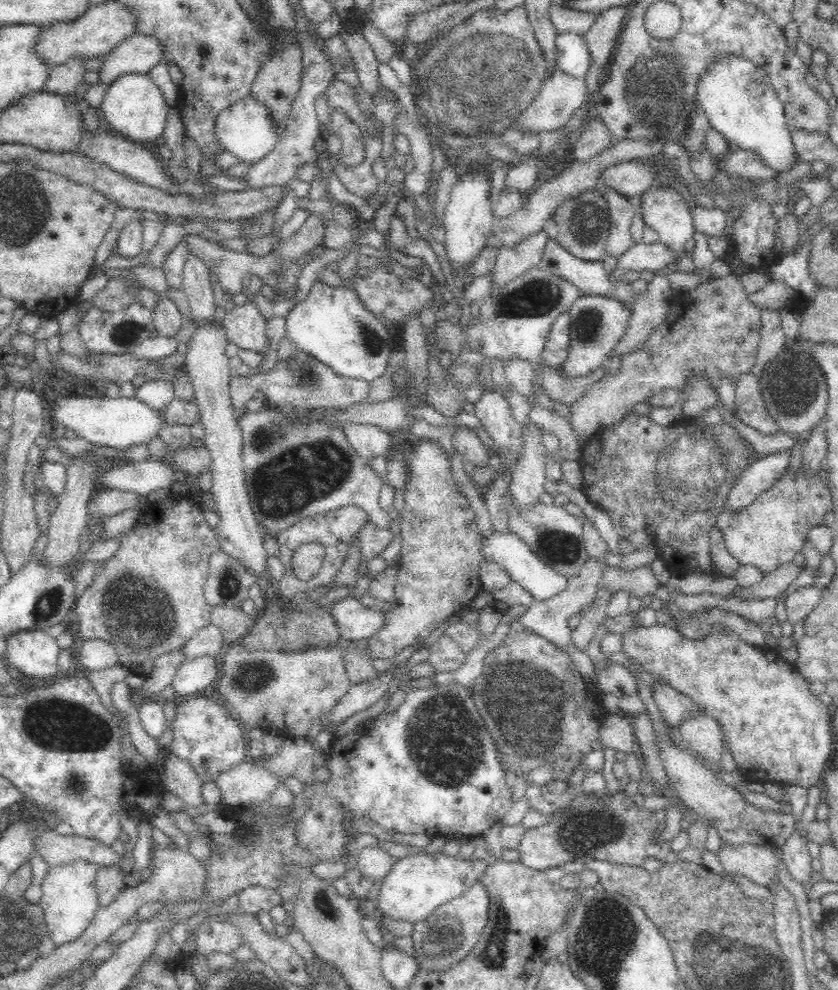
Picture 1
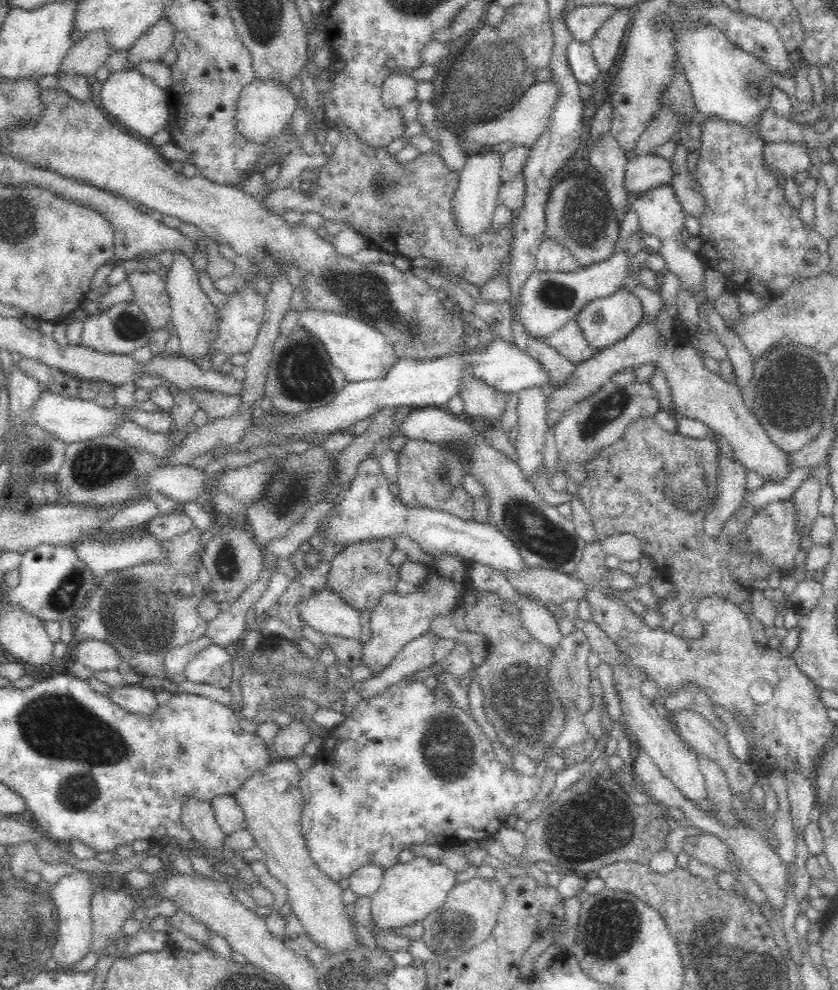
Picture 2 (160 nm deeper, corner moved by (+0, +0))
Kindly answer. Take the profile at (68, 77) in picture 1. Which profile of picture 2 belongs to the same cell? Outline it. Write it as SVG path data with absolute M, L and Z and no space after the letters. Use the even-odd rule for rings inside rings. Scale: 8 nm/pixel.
M93 33L85 40L72 45L62 59L57 76L92 76L105 65L112 52L104 33Z

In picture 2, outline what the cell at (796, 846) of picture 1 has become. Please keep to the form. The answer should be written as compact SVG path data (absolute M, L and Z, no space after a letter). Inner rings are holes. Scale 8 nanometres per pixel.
M790 770L785 774L785 783L790 803L792 828L794 828L796 841L802 844L804 830L810 824L810 810L817 803L814 781L806 780L801 774Z

